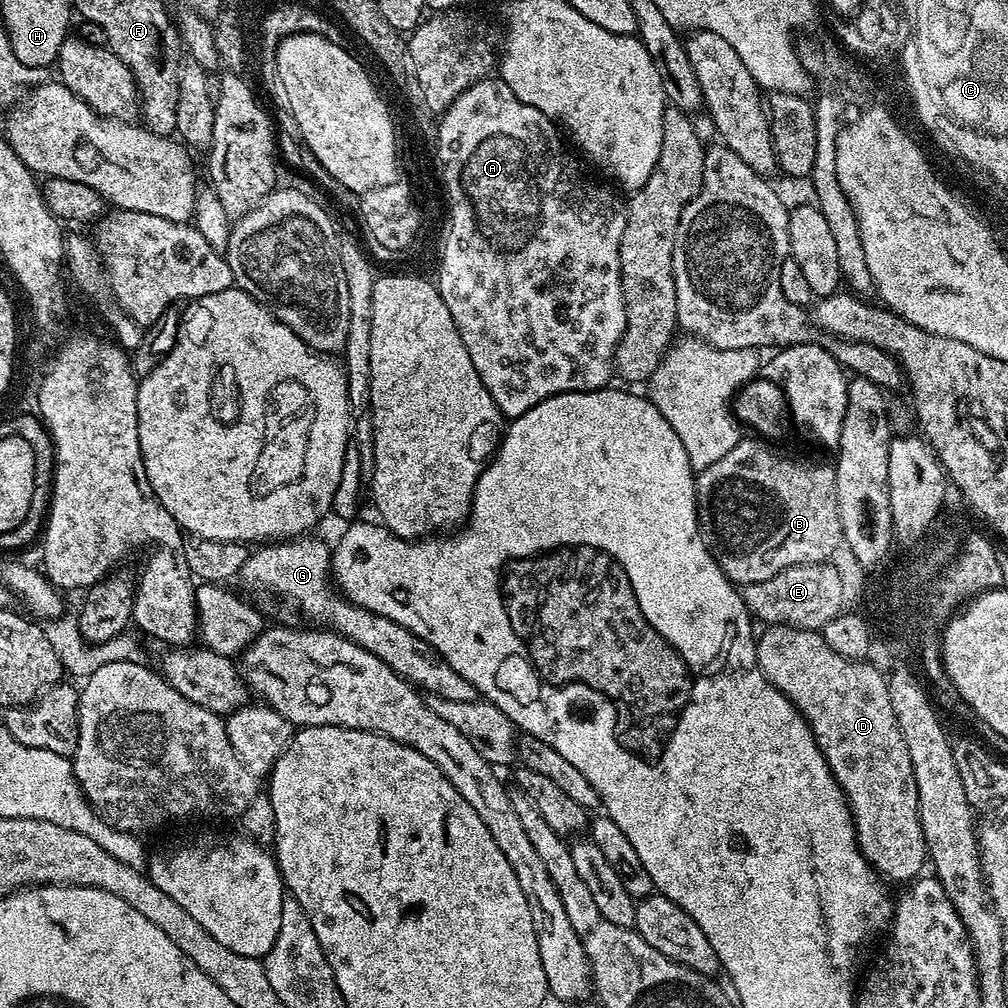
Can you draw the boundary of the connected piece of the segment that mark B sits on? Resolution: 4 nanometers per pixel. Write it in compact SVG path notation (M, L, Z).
M742 438L739 440L736 446L724 458L718 460L716 465L708 466L706 469L702 469L695 473L696 478L696 517L700 523L700 536L704 539L704 545L708 547L708 551L715 555L716 561L720 563L720 568L726 575L728 579L732 581L733 584L737 586L743 586L746 584L757 584L758 582L766 582L766 578L774 578L774 574L778 574L782 570L787 568L793 568L799 564L818 564L829 559L828 555L835 550L836 547L841 547L842 544L842 533L840 531L840 515L836 509L836 469L831 463L819 464L816 460L799 460L796 456L787 456L784 452L779 452L779 447L773 446L767 439L763 438L753 438L754 440L748 440L748 438Z

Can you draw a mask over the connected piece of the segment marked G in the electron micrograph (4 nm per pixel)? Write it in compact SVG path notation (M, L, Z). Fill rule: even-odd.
M289 538L283 542L268 542L257 547L260 549L257 552L255 549L242 566L239 579L248 584L257 584L260 588L269 588L270 591L293 600L306 615L321 620L324 623L321 625L362 646L362 650L386 662L386 666L390 666L392 672L397 672L403 680L407 680L417 689L454 702L470 702L477 699L476 687L466 682L466 678L462 678L458 670L449 666L429 644L410 634L410 630L390 622L390 618L351 604L349 600L337 594L330 579L332 548L320 540L308 539L312 538Z

